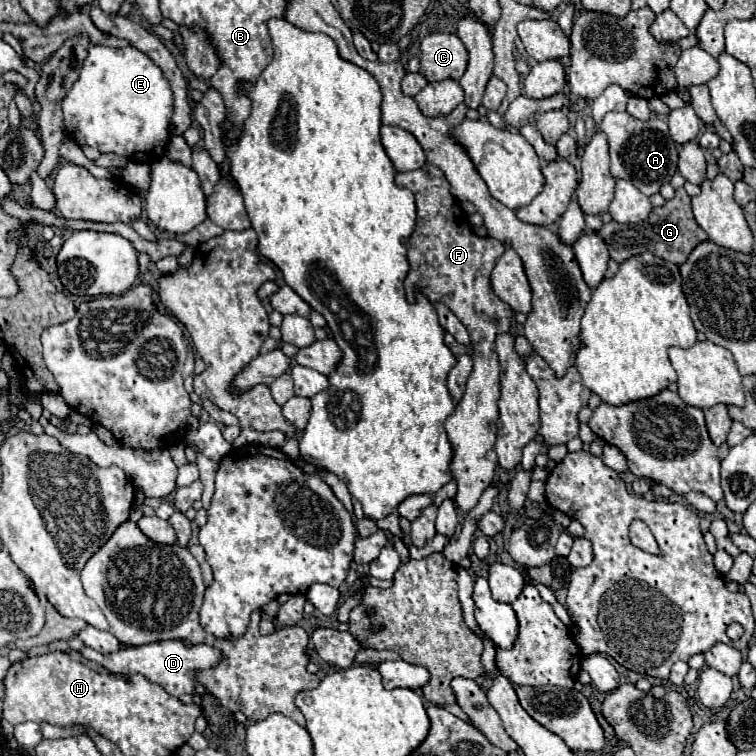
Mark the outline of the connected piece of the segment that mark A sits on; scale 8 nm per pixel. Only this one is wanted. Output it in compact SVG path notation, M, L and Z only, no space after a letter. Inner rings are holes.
M609 112L605 114L599 130L607 134L609 152L611 152L611 174L613 178L629 180L645 196L653 196L661 190L663 184L671 180L677 172L677 146L669 136L667 122L663 118L649 118L647 122L629 116L627 112ZM647 126L647 138L645 138Z

